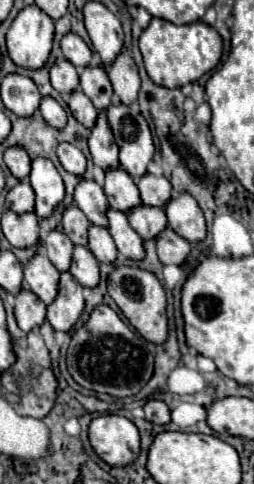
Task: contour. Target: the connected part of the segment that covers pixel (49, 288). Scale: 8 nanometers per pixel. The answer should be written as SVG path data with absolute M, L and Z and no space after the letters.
M38 252L26 266L24 266L24 280L28 282L30 290L44 302L44 304L52 304L52 300L58 294L58 280L60 280L60 272L56 270L56 266L48 260L48 256L44 256L42 252Z

